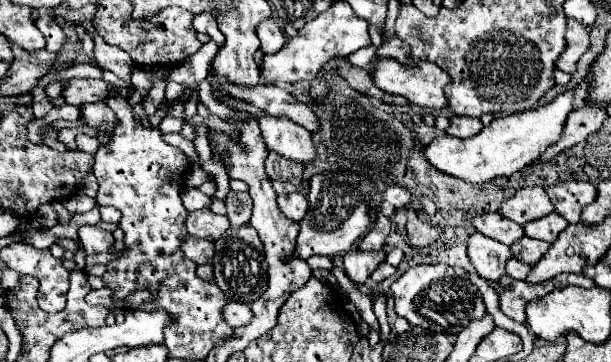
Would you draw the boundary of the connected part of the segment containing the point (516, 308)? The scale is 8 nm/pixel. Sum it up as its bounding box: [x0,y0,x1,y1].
[500,273,594,323]

